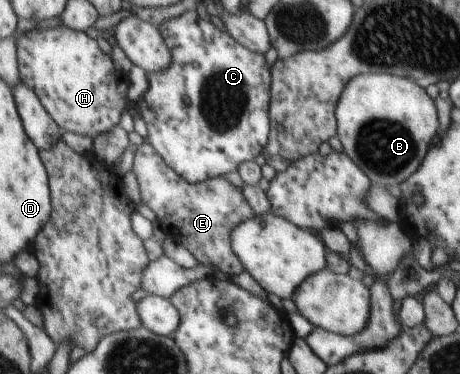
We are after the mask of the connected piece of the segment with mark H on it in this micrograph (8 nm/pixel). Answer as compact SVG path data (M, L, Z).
M58 25L55 28L34 28L21 34L17 40L17 51L22 82L38 94L46 110L63 131L86 135L94 141L99 134L112 130L120 122L122 112L133 105L128 100L130 78L126 73L114 68L112 56L108 56L98 46L98 38L93 31L77 31L66 25Z

